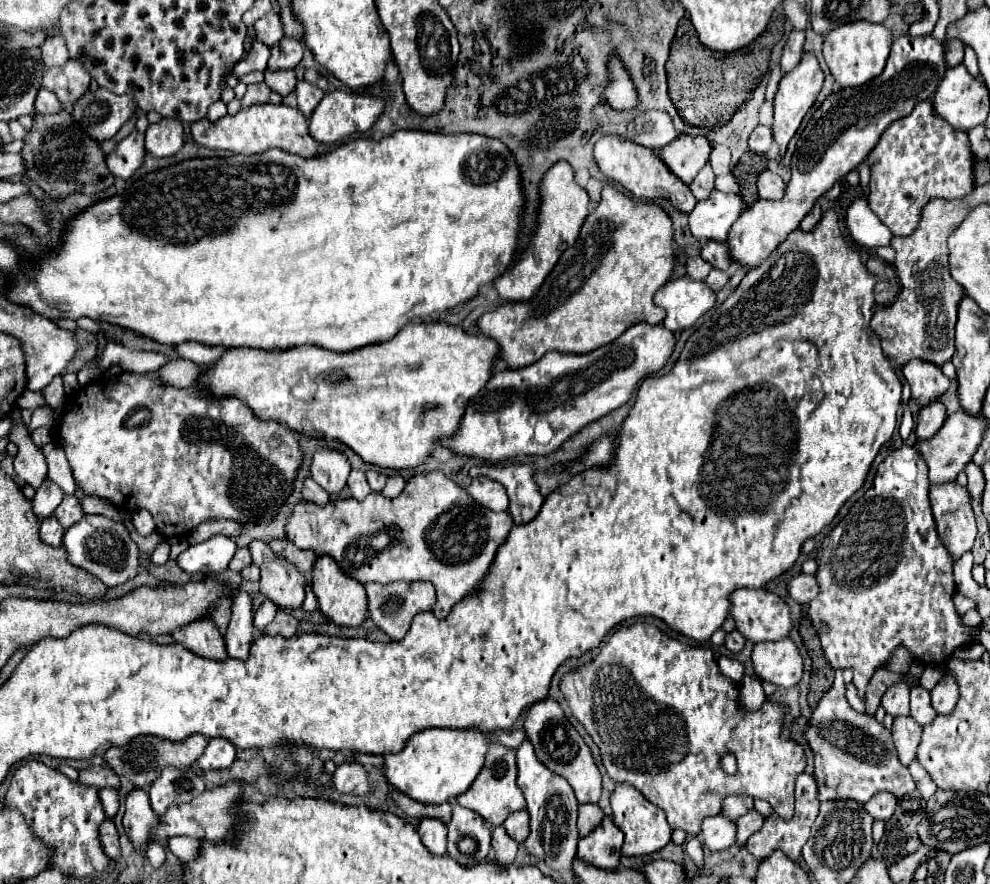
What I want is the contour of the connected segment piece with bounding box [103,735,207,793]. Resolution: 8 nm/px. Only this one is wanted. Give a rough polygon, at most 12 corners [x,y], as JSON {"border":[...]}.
{"border":[[155,735],[111,747],[103,759],[121,791],[149,787],[167,765],[183,769],[201,757],[207,739],[181,743]]}

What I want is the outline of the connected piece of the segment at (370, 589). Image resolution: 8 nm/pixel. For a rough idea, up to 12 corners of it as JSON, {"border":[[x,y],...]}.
{"border":[[427,581],[367,583],[369,617],[393,641],[435,605]]}

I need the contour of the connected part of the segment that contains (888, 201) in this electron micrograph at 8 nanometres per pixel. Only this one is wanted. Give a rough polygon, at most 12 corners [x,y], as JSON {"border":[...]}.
{"border":[[931,101],[869,153],[869,207],[907,237],[973,191],[967,133]]}

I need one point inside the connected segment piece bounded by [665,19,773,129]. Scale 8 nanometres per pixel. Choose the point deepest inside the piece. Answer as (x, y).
(706, 87)

